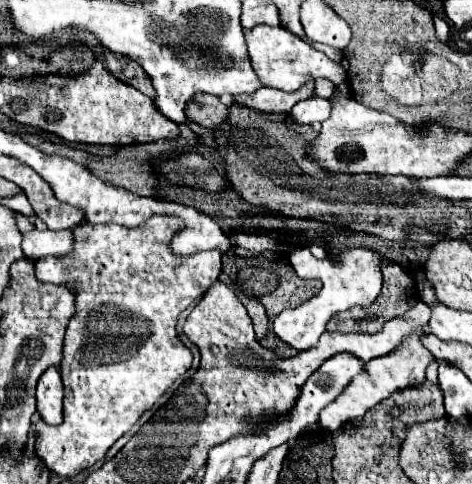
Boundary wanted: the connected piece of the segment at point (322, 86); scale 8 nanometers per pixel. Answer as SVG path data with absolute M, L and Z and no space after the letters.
M320 78L320 80L316 80L316 86L314 86L314 94L312 94L312 96L332 98L332 96L334 96L334 90L336 90L336 86L334 86L330 80Z

